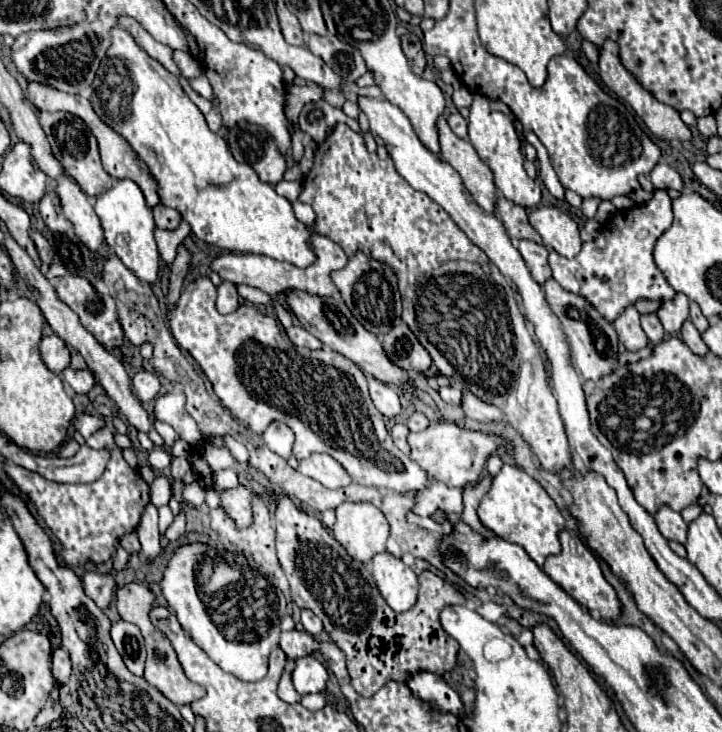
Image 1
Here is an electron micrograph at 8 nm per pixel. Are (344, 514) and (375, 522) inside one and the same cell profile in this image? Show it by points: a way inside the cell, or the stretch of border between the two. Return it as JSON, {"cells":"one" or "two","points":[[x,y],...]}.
{"cells":"one","points":[[360,515]]}

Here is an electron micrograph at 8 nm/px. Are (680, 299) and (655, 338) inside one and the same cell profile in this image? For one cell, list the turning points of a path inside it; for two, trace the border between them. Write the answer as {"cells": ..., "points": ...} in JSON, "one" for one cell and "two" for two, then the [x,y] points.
{"cells":"two","points":[[657,314],[658,318],[660,319],[660,322],[662,323],[662,326],[664,327],[664,330],[667,332],[667,335]]}

